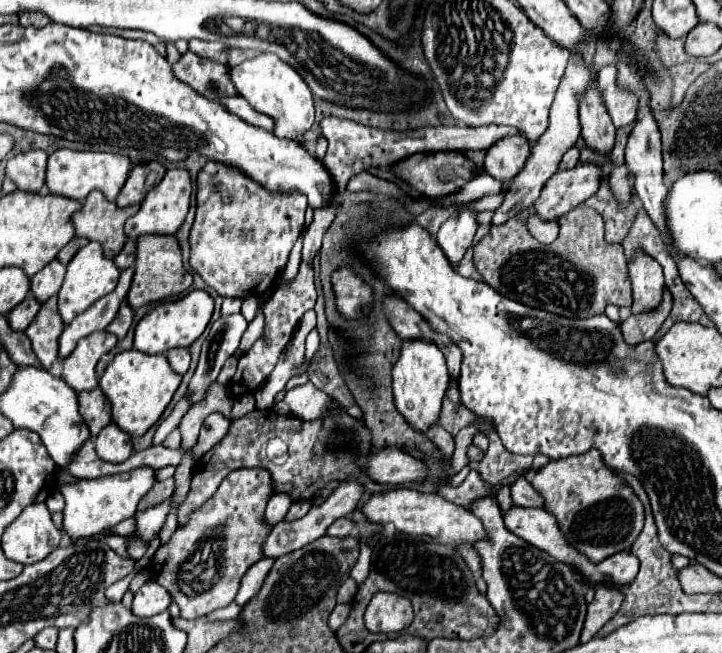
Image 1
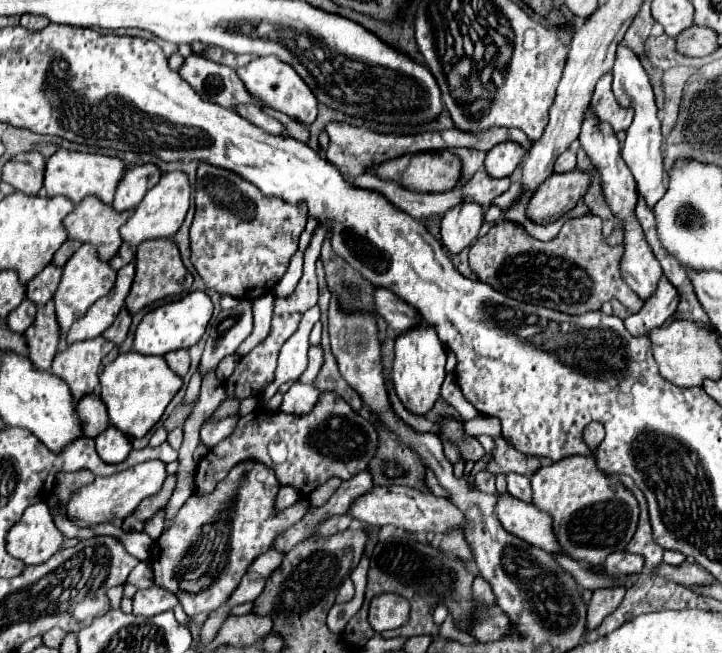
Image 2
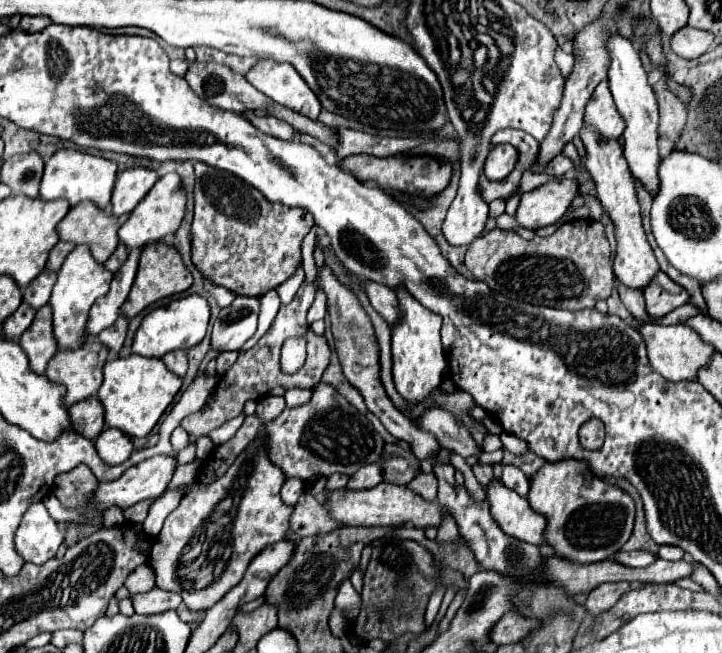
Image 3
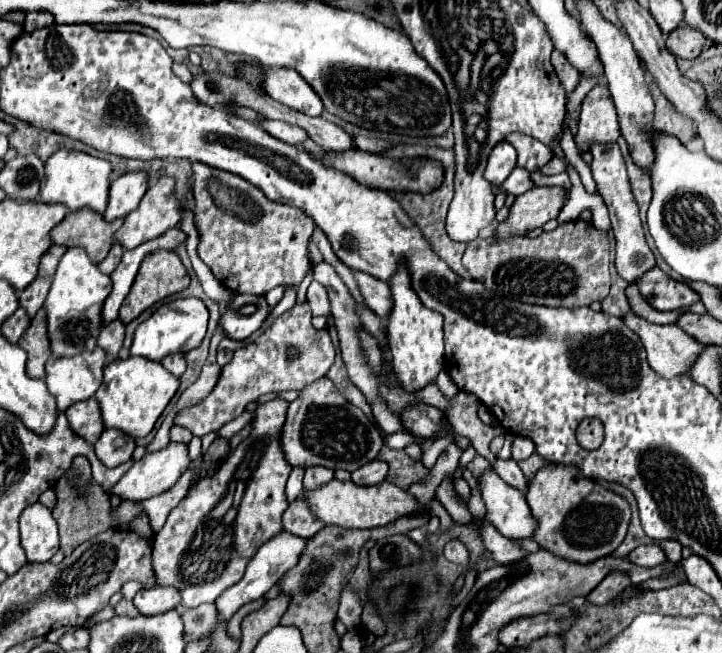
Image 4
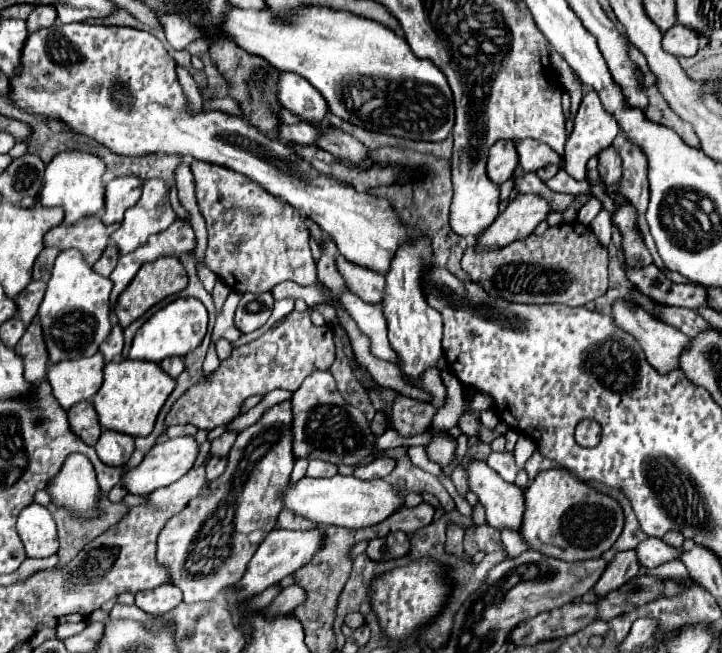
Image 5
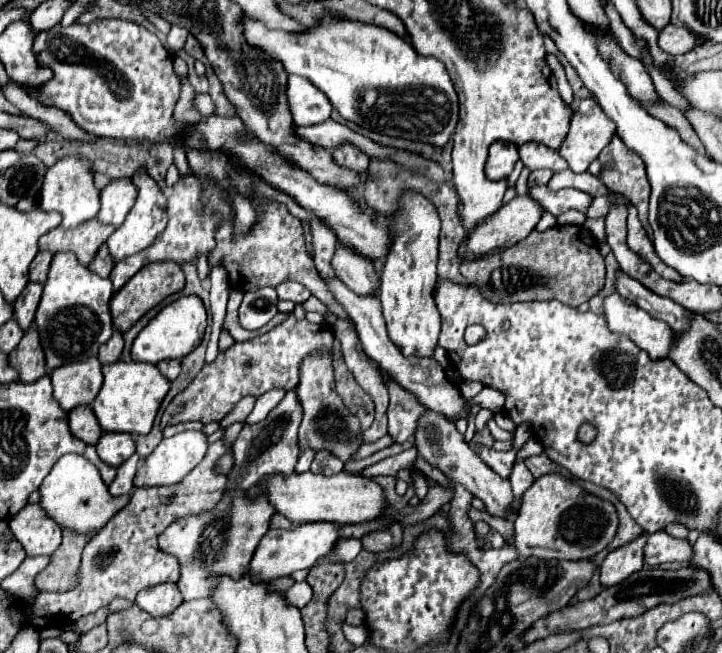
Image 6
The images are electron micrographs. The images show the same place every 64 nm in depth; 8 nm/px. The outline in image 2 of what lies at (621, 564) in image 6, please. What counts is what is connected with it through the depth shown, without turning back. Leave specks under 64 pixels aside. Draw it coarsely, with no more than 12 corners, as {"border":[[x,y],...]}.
{"border":[[624,586],[598,588],[588,602],[588,624],[596,628],[626,594]]}

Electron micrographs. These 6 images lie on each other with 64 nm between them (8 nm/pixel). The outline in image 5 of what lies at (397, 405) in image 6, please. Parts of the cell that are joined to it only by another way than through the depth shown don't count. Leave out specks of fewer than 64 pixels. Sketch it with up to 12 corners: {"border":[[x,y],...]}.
{"border":[[398,394],[390,426],[410,438],[432,424],[436,408],[430,402]]}

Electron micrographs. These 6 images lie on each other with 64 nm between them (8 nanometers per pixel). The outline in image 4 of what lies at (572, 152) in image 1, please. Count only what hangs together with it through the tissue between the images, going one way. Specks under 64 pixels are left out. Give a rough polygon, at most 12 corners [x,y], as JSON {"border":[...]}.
{"border":[[552,158],[540,168],[544,176],[566,170],[566,162]]}

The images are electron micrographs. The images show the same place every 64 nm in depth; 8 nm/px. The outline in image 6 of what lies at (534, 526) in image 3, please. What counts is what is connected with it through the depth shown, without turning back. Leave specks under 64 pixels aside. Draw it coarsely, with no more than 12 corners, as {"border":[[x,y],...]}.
{"border":[[426,410],[418,454],[502,516],[510,482],[480,462],[456,424]]}

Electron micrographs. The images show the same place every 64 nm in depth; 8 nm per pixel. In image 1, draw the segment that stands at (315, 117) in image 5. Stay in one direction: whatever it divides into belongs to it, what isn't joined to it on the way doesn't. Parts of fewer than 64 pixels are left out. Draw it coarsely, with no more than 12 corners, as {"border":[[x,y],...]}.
{"border":[[276,54],[230,68],[238,94],[302,142],[314,98]]}

